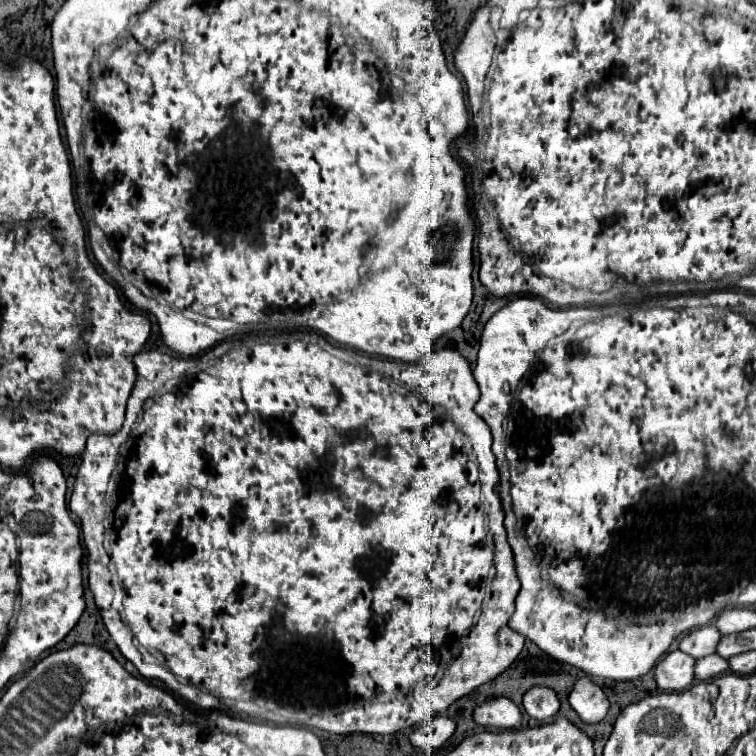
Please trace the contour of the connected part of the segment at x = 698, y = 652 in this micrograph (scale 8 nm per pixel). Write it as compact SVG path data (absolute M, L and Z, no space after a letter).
M702 626L702 628L694 628L692 632L688 632L682 640L680 640L680 650L686 652L688 656L694 658L702 658L714 652L716 644L720 640L720 632L716 630L716 626Z

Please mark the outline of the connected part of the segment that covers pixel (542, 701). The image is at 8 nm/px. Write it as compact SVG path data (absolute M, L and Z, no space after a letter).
M532 686L526 694L524 694L524 710L540 720L540 722L546 722L548 718L552 720L556 716L560 708L560 702L556 698L556 692L552 688L546 688L546 686Z

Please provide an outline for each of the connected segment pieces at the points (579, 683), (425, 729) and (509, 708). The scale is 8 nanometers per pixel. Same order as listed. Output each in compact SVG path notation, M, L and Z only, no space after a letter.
M582 676L574 682L572 692L568 694L568 702L574 708L574 712L588 724L600 722L608 712L606 694L588 676Z
M434 714L428 722L420 724L412 734L410 742L418 748L426 750L438 750L452 734L454 734L456 722L444 714Z
M500 696L478 704L472 712L472 718L474 722L490 728L518 728L522 714L512 700Z

